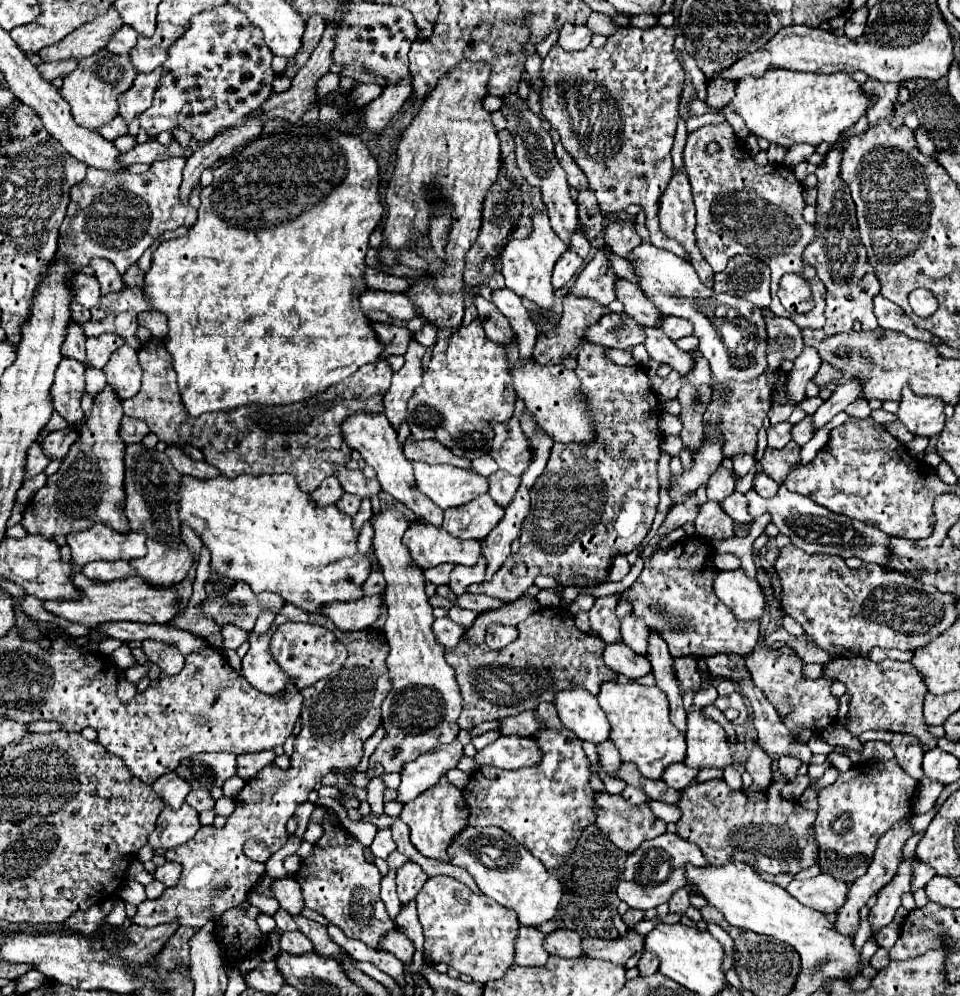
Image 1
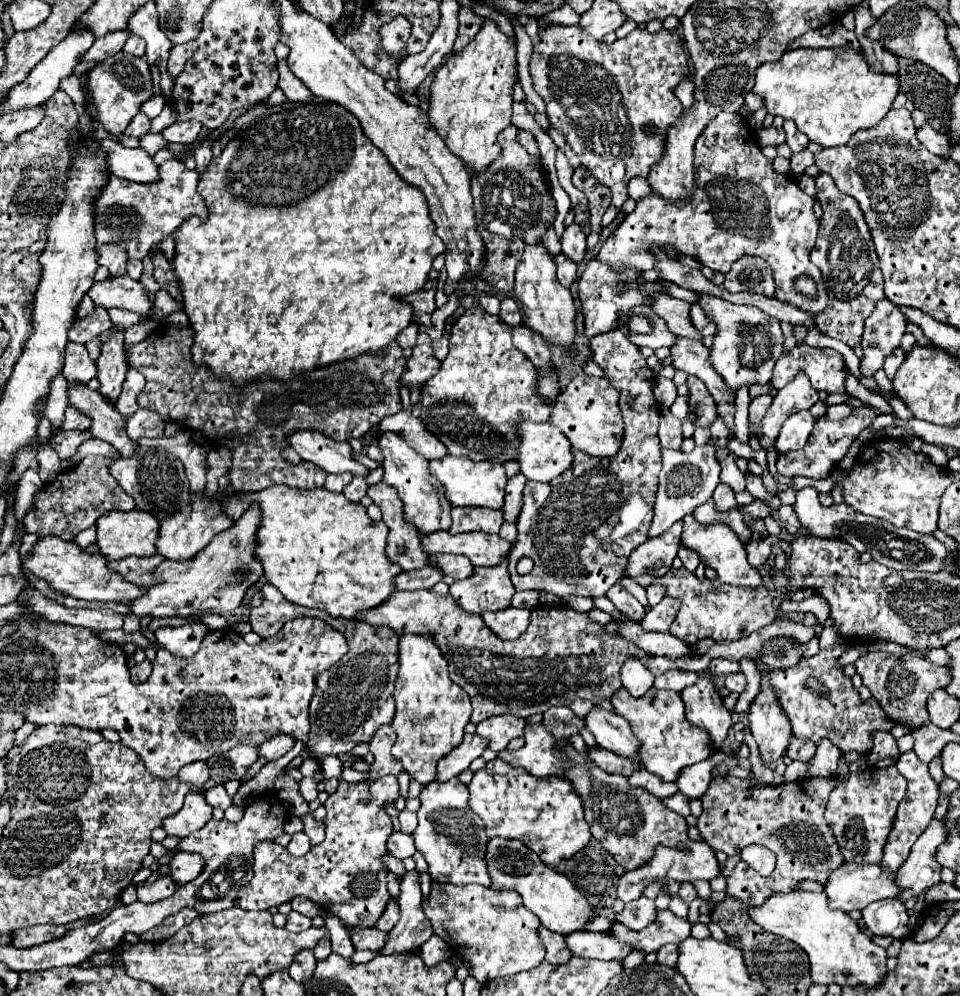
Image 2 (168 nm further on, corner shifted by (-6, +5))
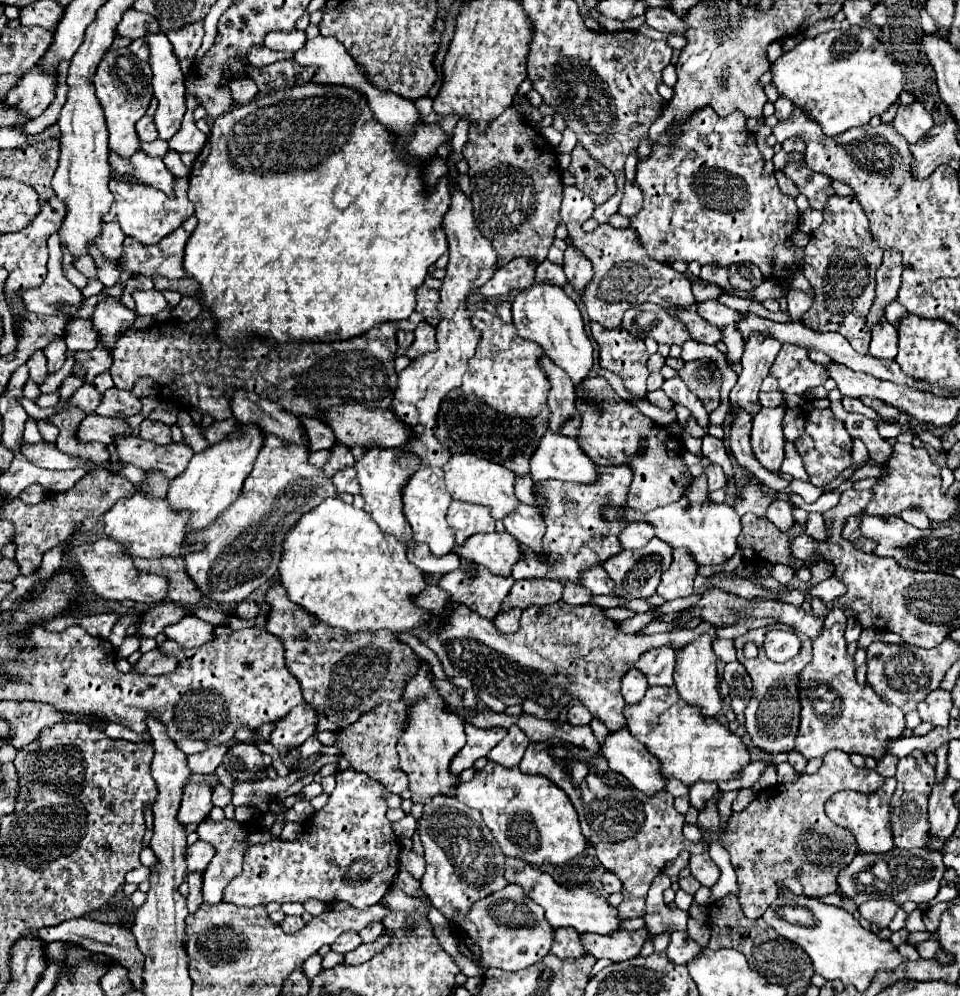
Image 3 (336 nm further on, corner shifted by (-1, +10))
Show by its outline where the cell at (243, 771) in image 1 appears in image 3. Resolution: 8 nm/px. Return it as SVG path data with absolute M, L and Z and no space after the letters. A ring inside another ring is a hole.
M303 702L301 706L295 706L285 718L281 718L281 722L275 722L269 742L279 752L293 750L301 746L311 734L315 734L315 722L315 710Z

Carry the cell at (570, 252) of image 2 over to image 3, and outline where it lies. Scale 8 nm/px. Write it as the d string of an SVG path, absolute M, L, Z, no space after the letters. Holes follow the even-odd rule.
M567 244L567 248L563 250L565 254L565 262L563 262L563 268L565 268L565 274L567 274L567 280L569 284L573 284L579 294L583 292L585 284L593 278L593 268L591 268L591 262L589 258L585 258L585 254L573 246L573 244Z

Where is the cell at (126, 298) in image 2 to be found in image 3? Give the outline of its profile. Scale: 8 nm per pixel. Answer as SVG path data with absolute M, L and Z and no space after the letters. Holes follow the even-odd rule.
M133 290L133 300L137 304L137 314L155 316L167 308L167 300L157 290Z

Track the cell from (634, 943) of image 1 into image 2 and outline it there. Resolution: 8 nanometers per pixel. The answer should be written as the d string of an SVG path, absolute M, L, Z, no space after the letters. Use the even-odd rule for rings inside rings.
M664 909L658 911L656 921L642 931L632 931L622 923L614 923L610 933L616 939L630 943L634 949L650 953L650 951L658 951L668 943L682 943L690 935L690 927L692 925L688 919L680 919L670 909Z

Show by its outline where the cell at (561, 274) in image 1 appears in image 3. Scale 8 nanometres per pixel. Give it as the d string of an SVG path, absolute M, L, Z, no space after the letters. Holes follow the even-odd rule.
M543 260L539 266L537 266L537 280L549 280L553 284L559 284L559 286L565 286L567 284L567 278L565 278L565 272L559 264L553 264L549 260Z

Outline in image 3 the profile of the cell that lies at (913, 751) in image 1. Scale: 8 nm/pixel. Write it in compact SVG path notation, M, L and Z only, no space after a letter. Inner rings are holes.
M905 756L897 764L897 790L891 798L891 824L893 824L893 840L895 848L923 848L927 844L929 826L927 826L927 798L935 784L935 770L925 762L925 758L915 760L913 756Z

